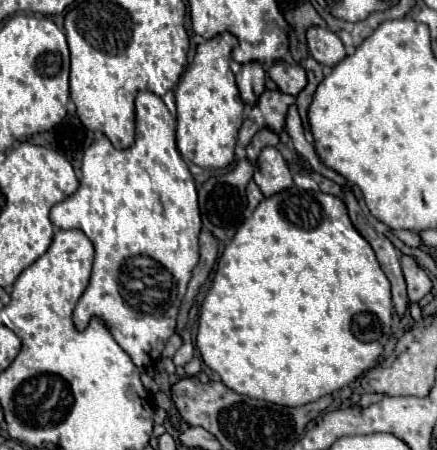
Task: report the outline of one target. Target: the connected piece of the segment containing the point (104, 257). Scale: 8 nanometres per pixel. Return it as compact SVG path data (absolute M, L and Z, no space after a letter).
M140 92L136 96L136 142L128 150L116 150L106 138L96 140L82 158L80 188L64 202L50 210L54 226L82 230L96 248L90 284L74 308L74 324L82 332L92 316L102 318L110 326L110 334L144 370L160 360L168 338L176 330L176 316L180 308L180 288L190 282L192 270L198 264L198 234L202 228L198 194L188 164L176 148L176 118L168 112L160 96Z

